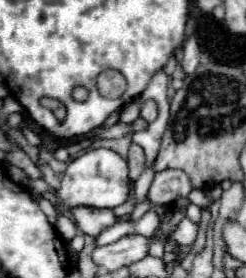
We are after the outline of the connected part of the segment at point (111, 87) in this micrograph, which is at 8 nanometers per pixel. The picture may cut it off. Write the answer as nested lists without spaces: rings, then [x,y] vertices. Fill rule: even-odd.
[[[103,71],[99,77],[99,93],[103,97],[121,97],[125,91],[125,79],[119,71]]]

